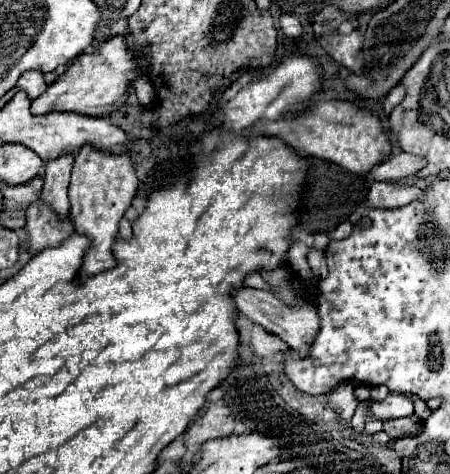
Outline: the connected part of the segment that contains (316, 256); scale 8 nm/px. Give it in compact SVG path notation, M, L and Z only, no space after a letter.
M308 249L308 265L312 269L312 273L316 275L316 279L324 279L328 275L326 259L324 259L324 251L320 249Z

